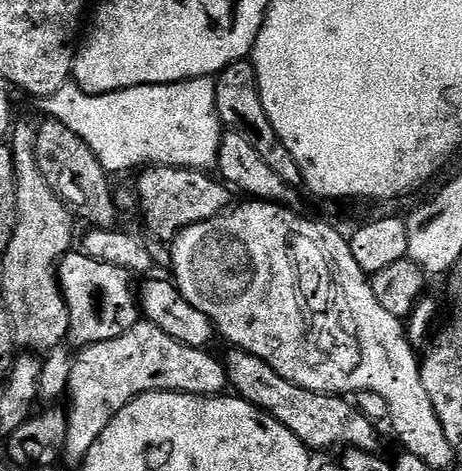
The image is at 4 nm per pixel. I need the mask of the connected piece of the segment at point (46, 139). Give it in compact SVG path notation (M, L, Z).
M48 118L44 122L37 127L36 140L40 174L44 175L48 186L56 190L56 198L64 201L81 223L83 220L91 229L113 229L120 217L113 200L115 189L110 186L111 173L98 161L96 154L92 154L88 142L84 142L80 134L72 134L72 130L58 120Z

